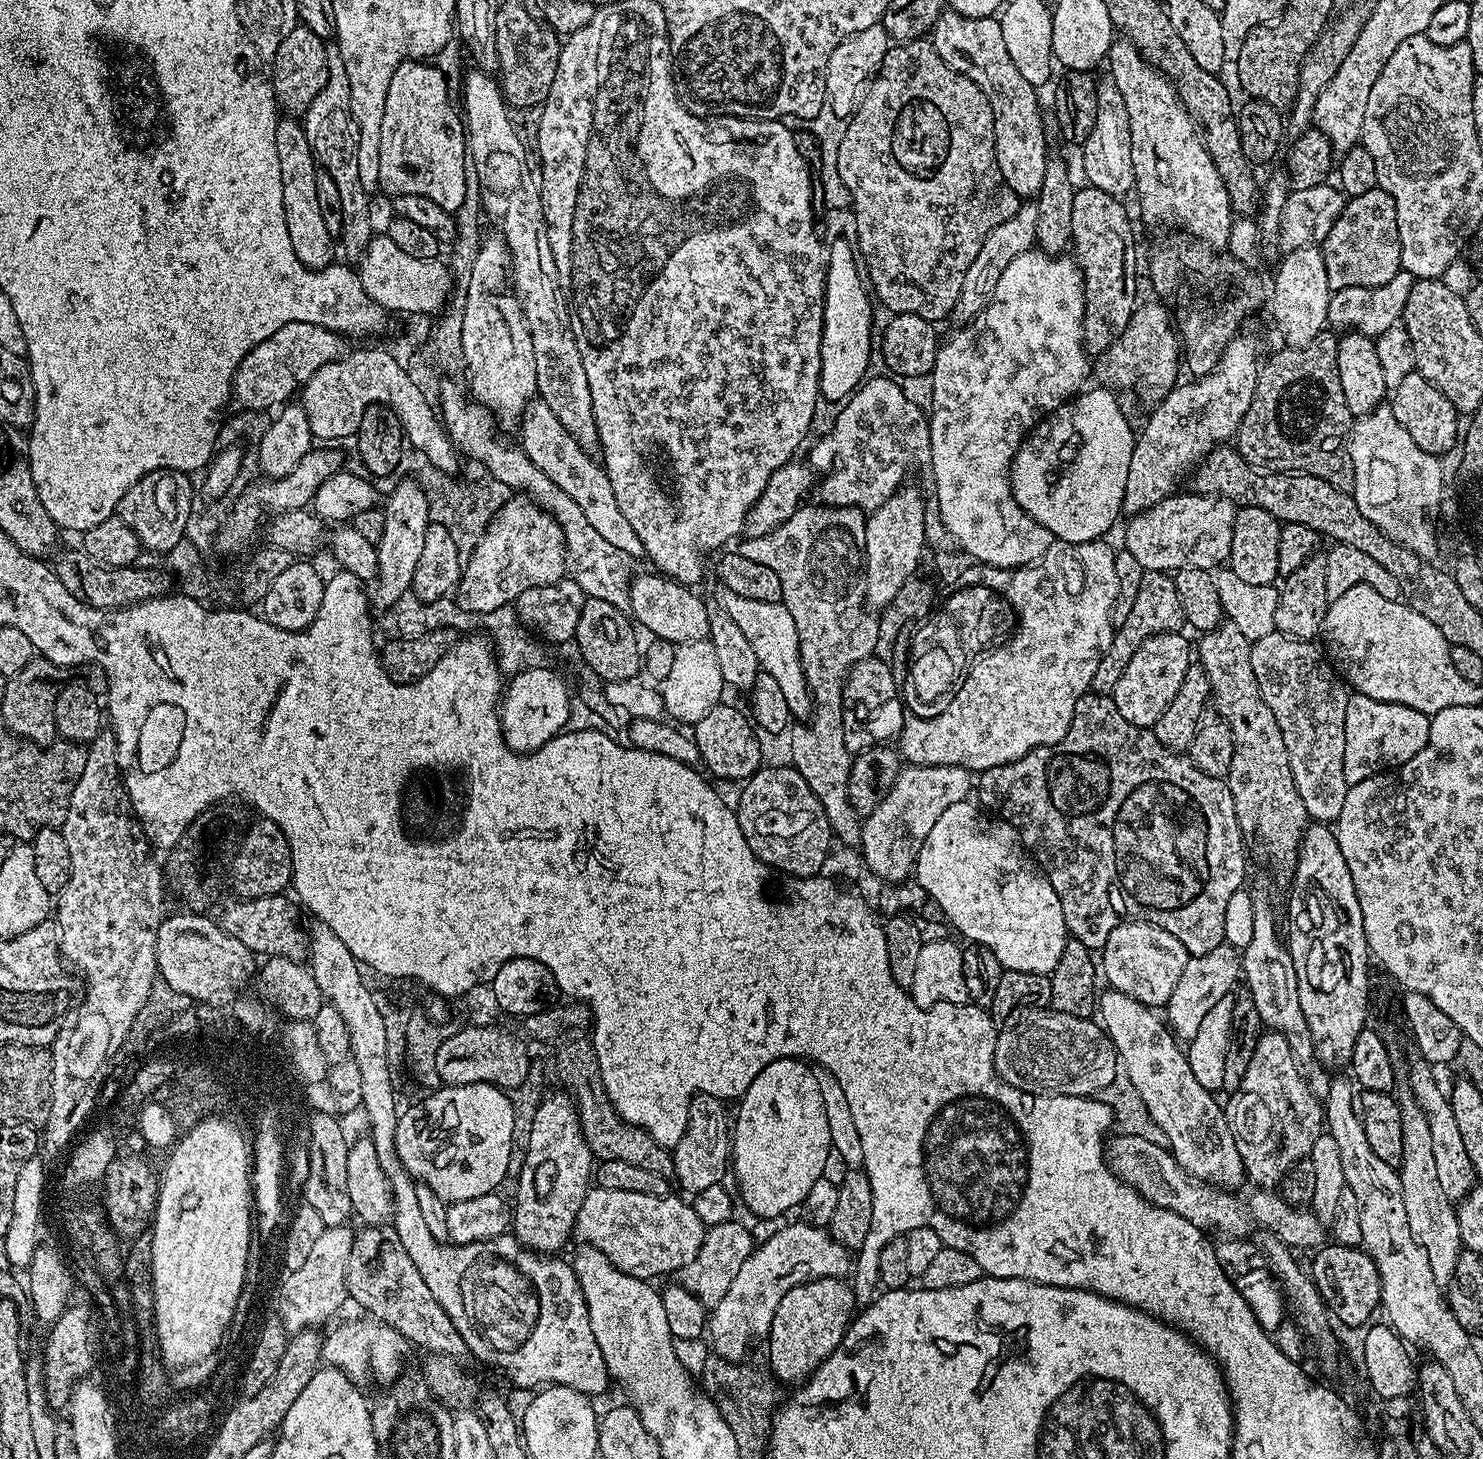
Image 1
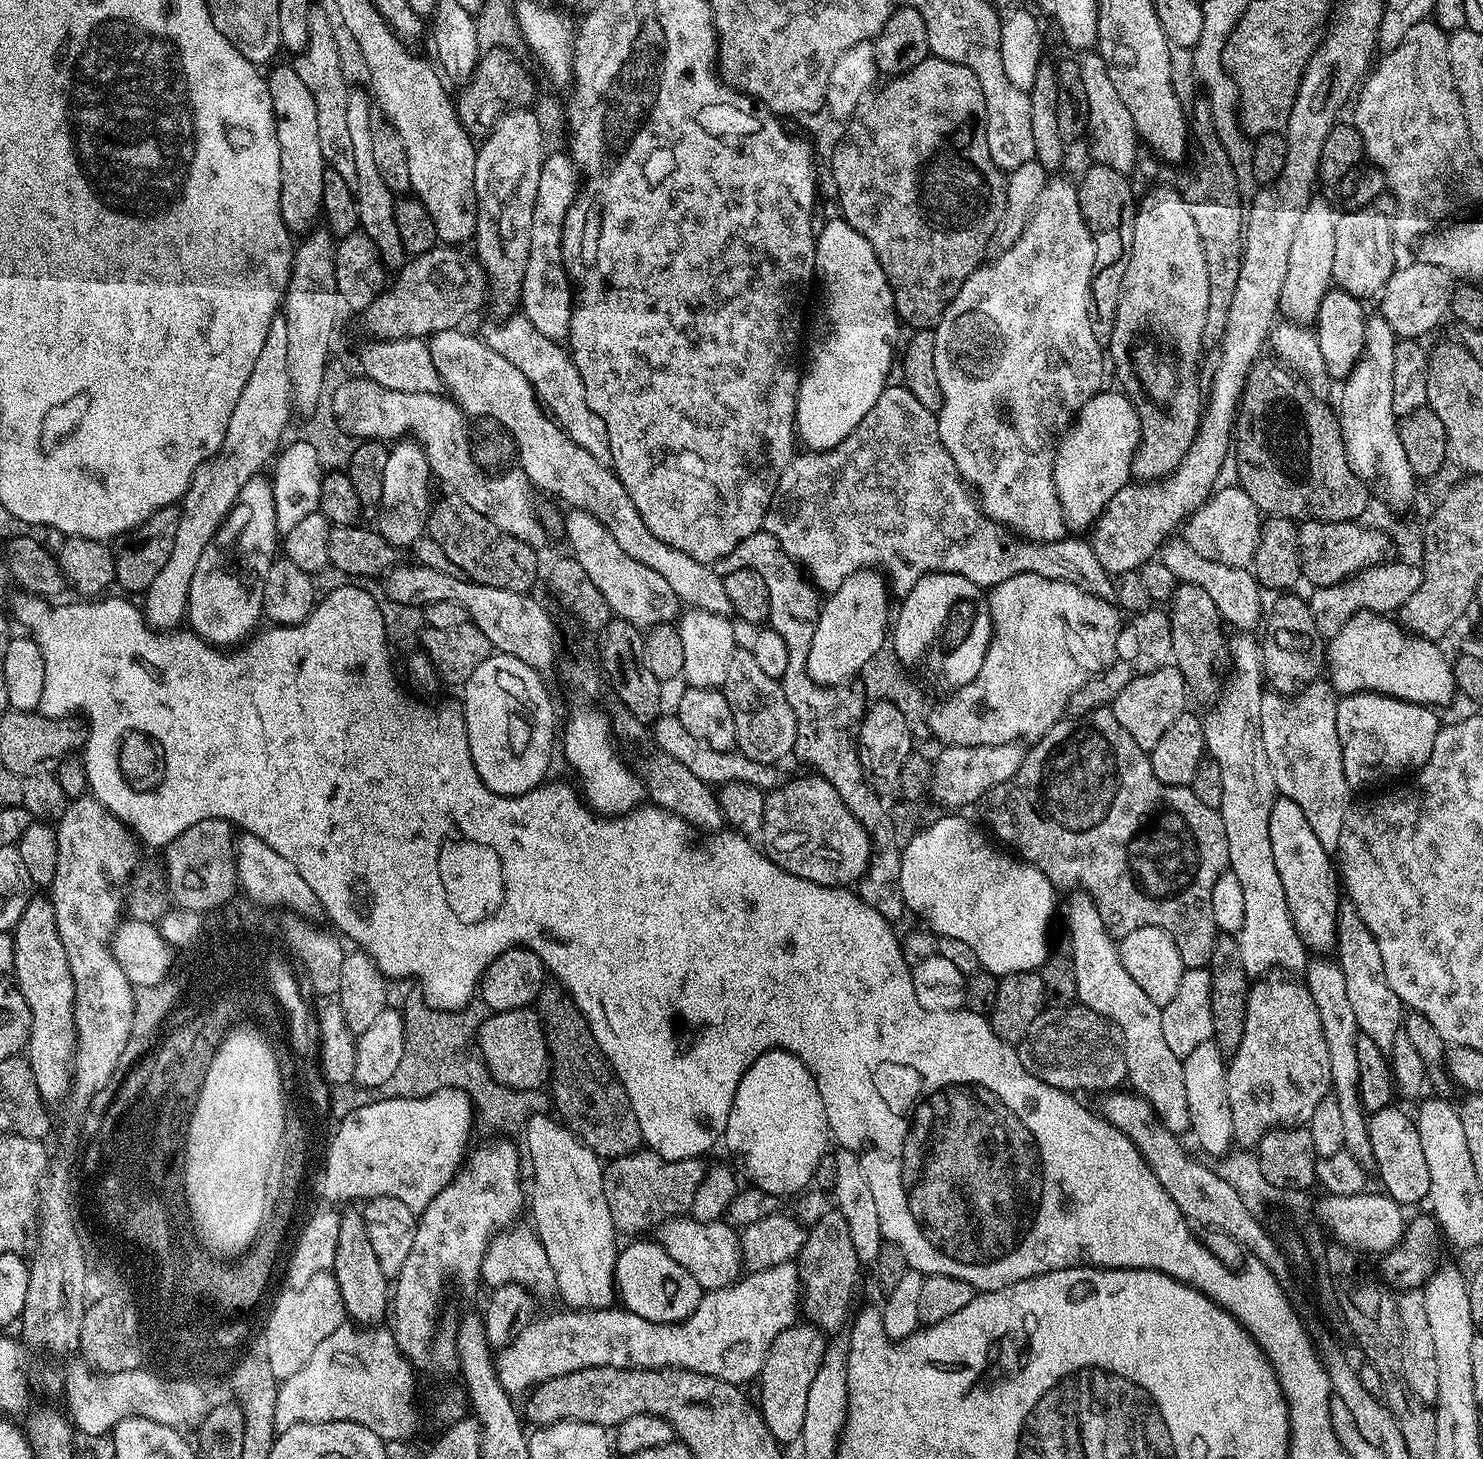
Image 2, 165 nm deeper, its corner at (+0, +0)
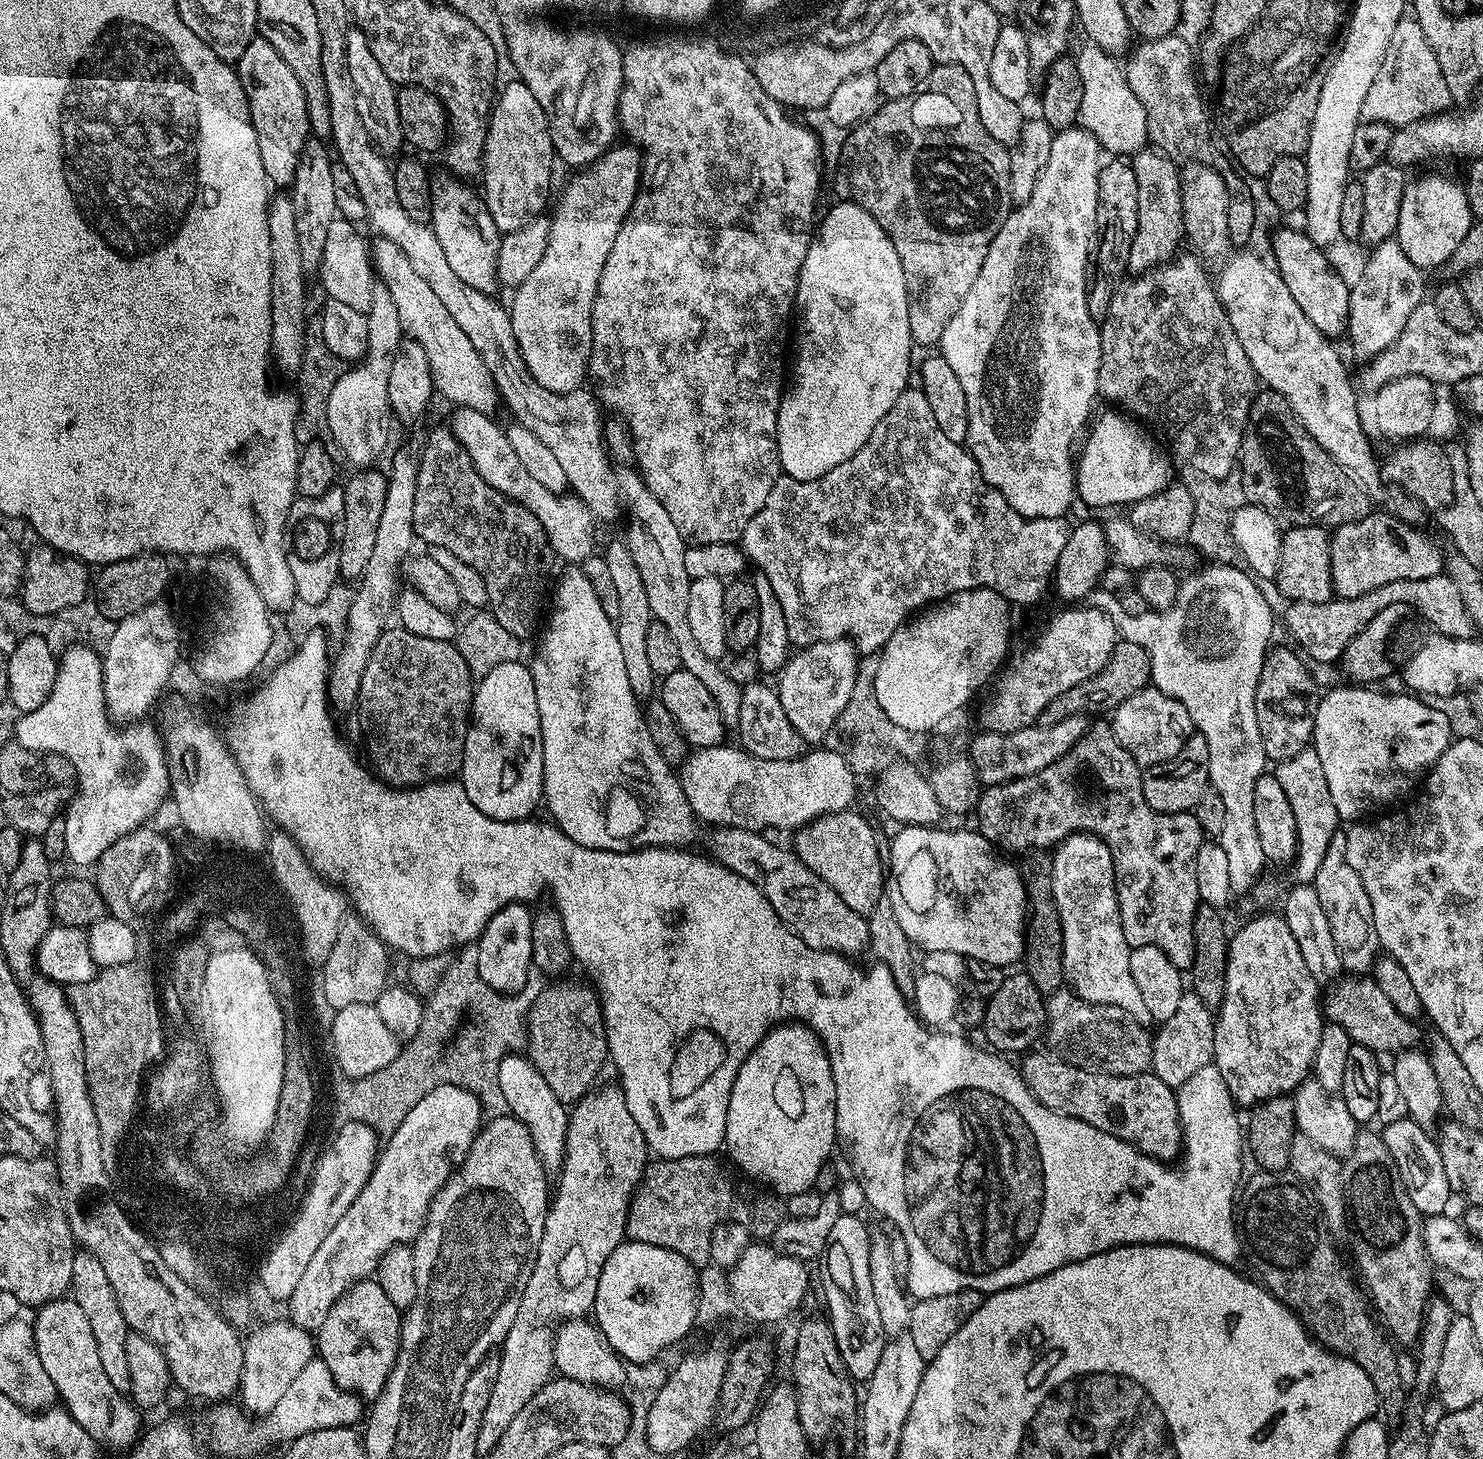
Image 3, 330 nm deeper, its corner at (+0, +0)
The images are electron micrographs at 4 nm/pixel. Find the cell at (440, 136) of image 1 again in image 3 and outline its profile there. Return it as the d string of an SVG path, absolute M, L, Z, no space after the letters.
M451 174L432 181L432 219L430 227L438 238L438 243L446 253L446 259L454 274L466 282L466 286L474 286L474 290L495 293L498 288L496 279L496 260L500 256L501 232L494 226L494 218L490 218L490 210L483 199L471 188L471 183Z

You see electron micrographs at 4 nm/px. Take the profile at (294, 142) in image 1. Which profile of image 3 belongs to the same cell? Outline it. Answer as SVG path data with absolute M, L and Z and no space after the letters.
M259 38L252 40L246 50L242 50L240 59L235 61L236 76L248 99L248 113L258 138L258 154L262 158L262 170L266 170L273 185L291 185L298 170L298 158L304 144L310 139L306 98L294 70L282 62L282 54L270 46L270 42Z

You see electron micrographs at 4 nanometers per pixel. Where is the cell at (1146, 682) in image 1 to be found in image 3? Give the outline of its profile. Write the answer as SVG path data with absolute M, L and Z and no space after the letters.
M1151 686L1130 694L1130 698L1119 704L1111 716L1110 723L1116 741L1141 766L1161 764L1174 758L1174 754L1178 754L1178 750L1182 750L1182 746L1186 746L1188 739L1194 735L1192 719L1190 714L1186 714L1186 706Z

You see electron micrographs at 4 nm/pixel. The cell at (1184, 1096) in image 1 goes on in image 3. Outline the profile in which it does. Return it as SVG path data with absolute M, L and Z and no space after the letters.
M1073 834L1060 841L1052 856L1052 898L1062 922L1062 942L1064 943L1064 975L1067 983L1086 1004L1105 1004L1126 1010L1137 1022L1145 1026L1153 1023L1150 1010L1142 1003L1142 993L1130 974L1130 954L1126 938L1120 925L1120 911L1116 897L1114 862L1110 850L1097 836Z

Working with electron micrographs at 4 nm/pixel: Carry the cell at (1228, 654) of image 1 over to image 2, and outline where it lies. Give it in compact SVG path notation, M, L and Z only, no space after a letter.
M1177 583L1167 613L1170 618L1172 660L1175 668L1184 676L1185 685L1191 691L1193 688L1200 696L1208 696L1212 691L1215 693L1218 688L1216 671L1220 668L1220 660L1227 661L1230 656L1226 636L1224 640L1223 634L1220 633L1222 621L1218 606L1214 606L1210 594L1206 594L1202 586Z

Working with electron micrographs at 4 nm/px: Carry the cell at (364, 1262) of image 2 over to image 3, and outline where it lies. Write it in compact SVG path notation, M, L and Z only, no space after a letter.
M374 1278L359 1280L334 1302L326 1322L314 1333L314 1348L343 1392L352 1392L364 1402L374 1402L382 1394L398 1358L401 1319L401 1309L386 1298Z

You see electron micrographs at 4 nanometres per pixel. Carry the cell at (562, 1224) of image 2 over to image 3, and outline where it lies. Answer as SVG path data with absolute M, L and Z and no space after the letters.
M509 1054L500 1060L498 1086L502 1086L502 1098L506 1098L508 1111L521 1120L530 1130L530 1138L536 1147L538 1158L549 1173L556 1174L564 1162L564 1139L568 1133L569 1109L558 1102L554 1090L546 1086L546 1078L524 1054Z

